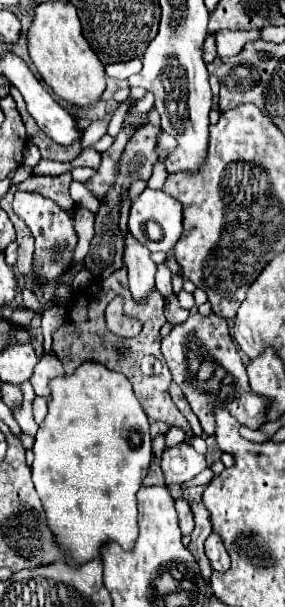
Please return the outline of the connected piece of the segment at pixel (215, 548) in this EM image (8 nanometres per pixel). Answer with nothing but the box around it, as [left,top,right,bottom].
[204,533,230,573]

